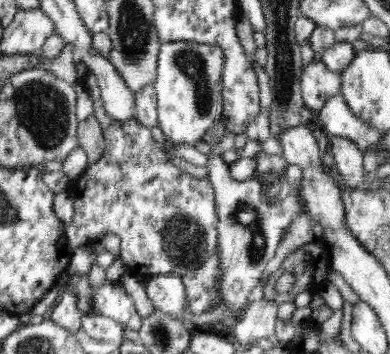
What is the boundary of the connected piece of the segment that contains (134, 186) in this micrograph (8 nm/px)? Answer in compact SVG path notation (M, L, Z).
M91 71L88 74L84 85L93 100L93 115L99 121L107 146L104 147L101 159L76 180L76 187L70 192L74 217L71 224L65 228L69 247L73 249L89 245L94 239L106 233L115 235L121 241L119 256L122 263L136 278L170 273L180 276L186 288L189 311L194 315L201 315L210 308L222 305L217 295L221 274L217 259L218 218L214 190L209 177L198 181L171 163L173 159L170 154L163 151L163 146L154 140L147 127L136 125L136 129L128 129L107 116L96 77Z

